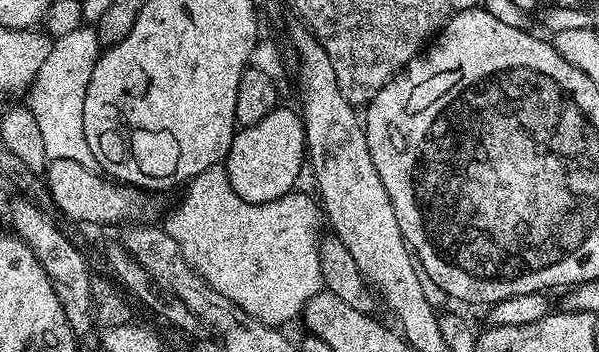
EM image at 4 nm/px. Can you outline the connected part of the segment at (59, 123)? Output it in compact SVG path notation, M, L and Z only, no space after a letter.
M83 25L51 42L47 60L28 89L28 105L39 122L44 143L88 143L84 137L84 96L99 54L100 40L93 26Z

